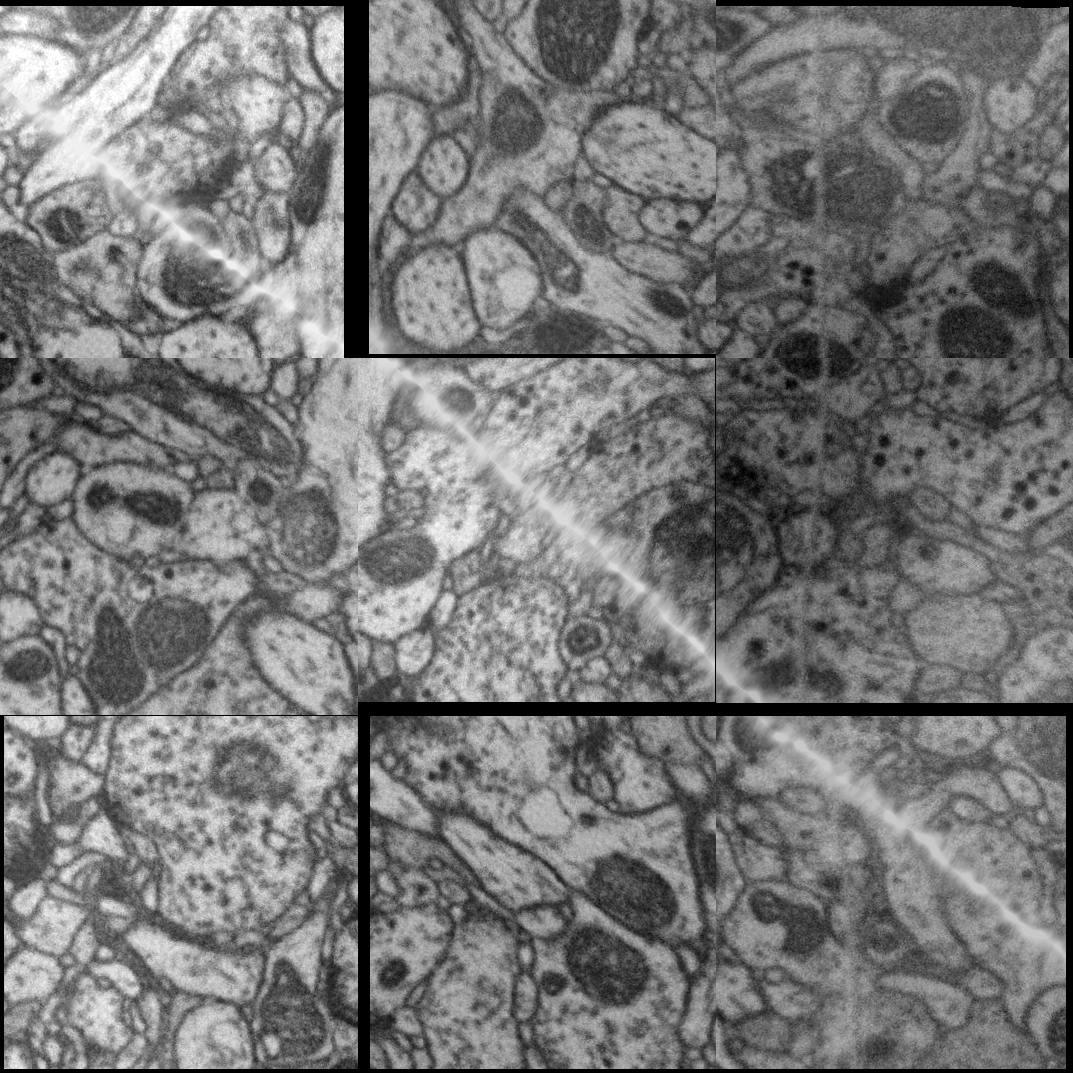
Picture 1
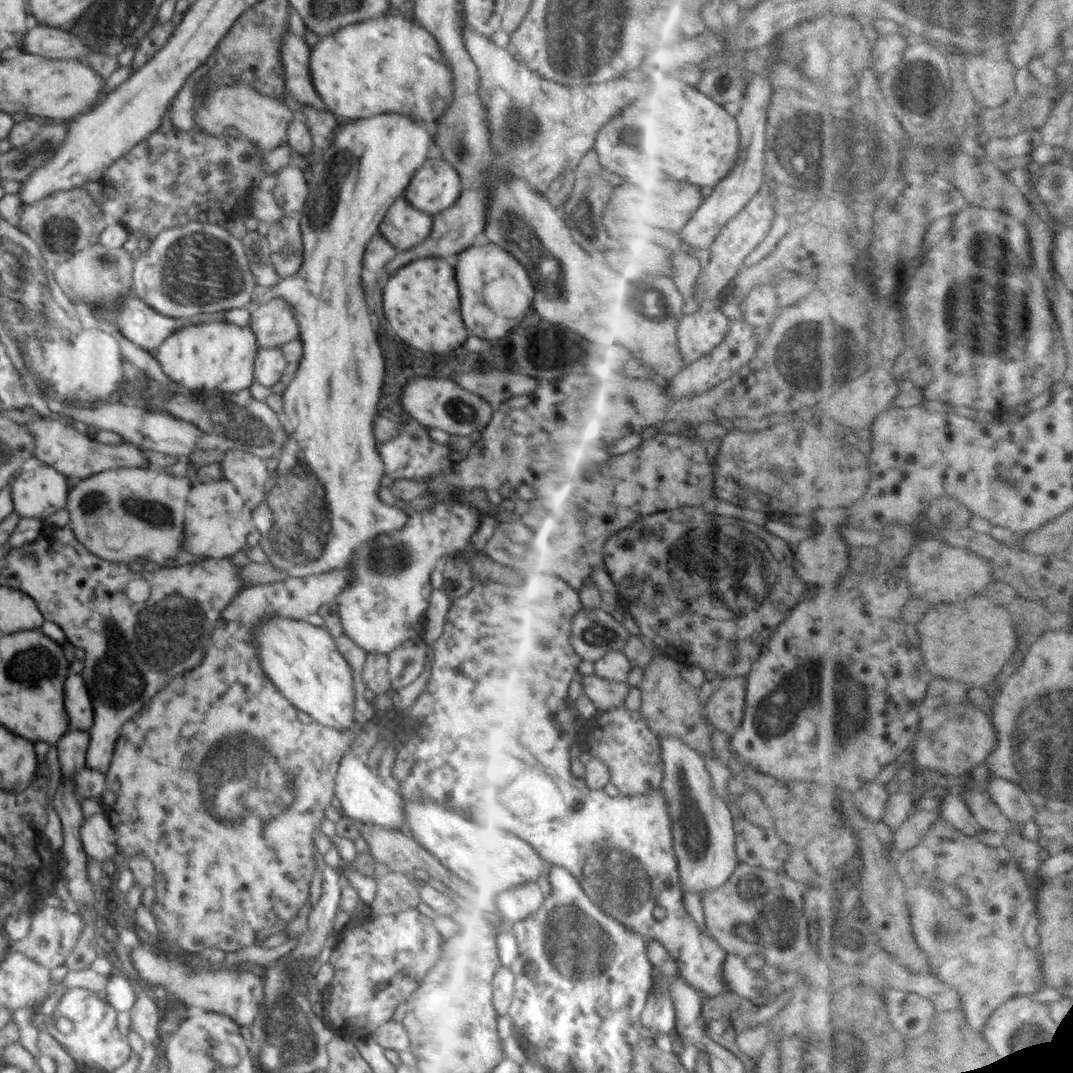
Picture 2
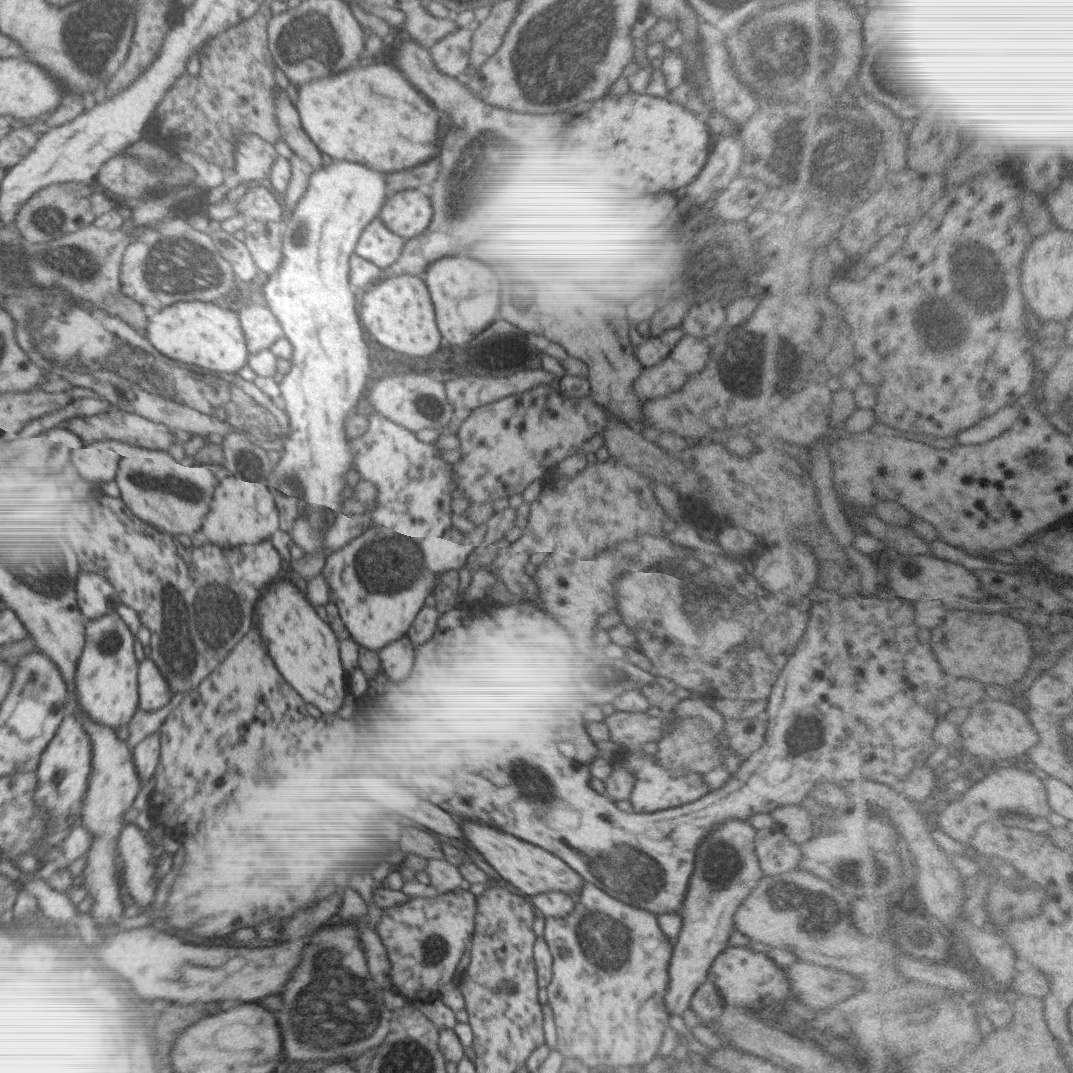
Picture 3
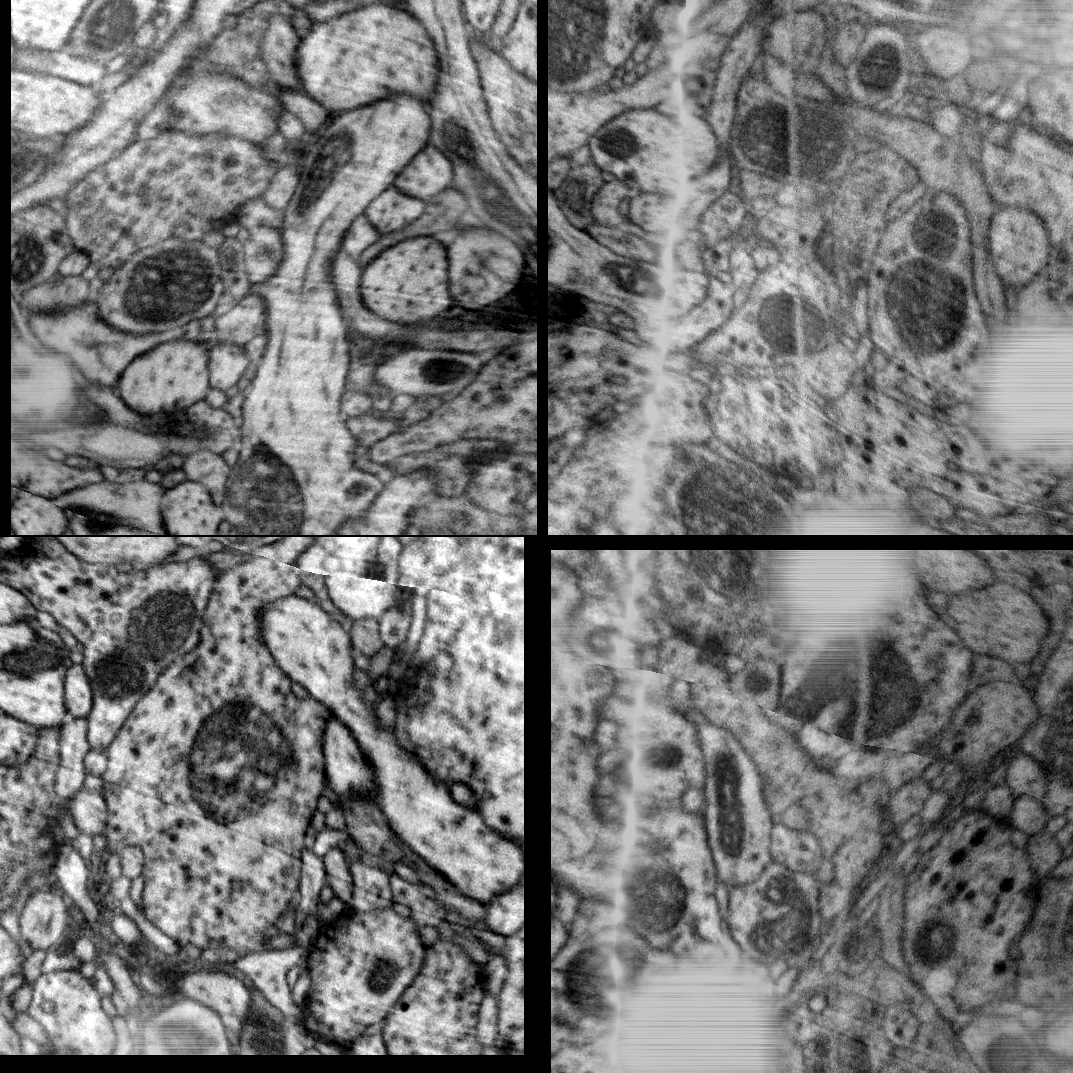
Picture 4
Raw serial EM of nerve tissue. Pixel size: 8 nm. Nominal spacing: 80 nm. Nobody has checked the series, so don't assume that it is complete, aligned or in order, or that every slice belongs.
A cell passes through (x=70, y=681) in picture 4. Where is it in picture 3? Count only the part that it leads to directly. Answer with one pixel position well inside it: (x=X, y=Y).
(x=153, y=692)

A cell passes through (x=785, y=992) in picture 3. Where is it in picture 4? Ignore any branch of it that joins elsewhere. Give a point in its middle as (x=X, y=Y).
(x=483, y=699)

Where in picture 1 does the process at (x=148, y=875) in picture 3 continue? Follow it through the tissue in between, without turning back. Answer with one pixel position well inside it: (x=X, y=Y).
(x=100, y=835)

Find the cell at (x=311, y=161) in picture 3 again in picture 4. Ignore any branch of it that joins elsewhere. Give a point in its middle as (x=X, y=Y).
(x=280, y=44)

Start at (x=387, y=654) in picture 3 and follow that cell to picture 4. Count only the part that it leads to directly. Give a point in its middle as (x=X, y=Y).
(x=395, y=625)

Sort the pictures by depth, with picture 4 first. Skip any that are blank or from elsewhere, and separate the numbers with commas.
4, 2, 1, 3

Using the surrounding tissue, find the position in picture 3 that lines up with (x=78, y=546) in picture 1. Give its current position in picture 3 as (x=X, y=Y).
(x=132, y=525)

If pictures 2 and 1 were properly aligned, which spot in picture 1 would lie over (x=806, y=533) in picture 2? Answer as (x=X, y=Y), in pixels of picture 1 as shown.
(x=793, y=514)

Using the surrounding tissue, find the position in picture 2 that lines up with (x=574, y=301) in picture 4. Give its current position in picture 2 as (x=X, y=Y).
(x=577, y=341)

